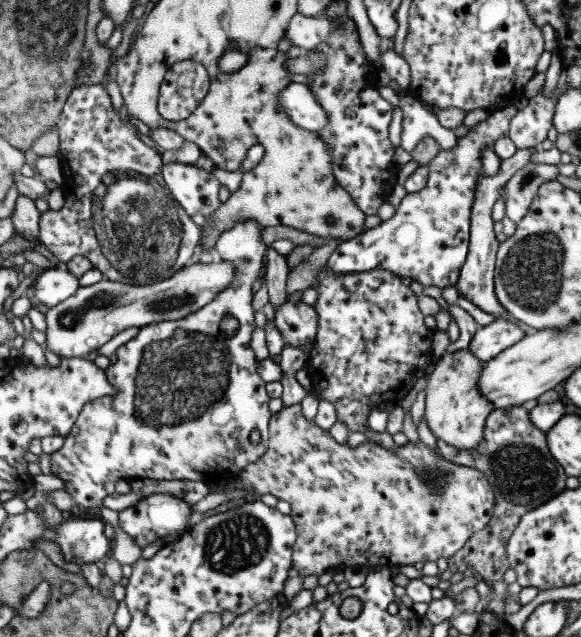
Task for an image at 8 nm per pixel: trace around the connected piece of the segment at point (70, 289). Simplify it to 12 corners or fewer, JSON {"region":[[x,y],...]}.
{"region":[[65,267],[46,269],[34,284],[42,309],[70,299],[81,285]]}

